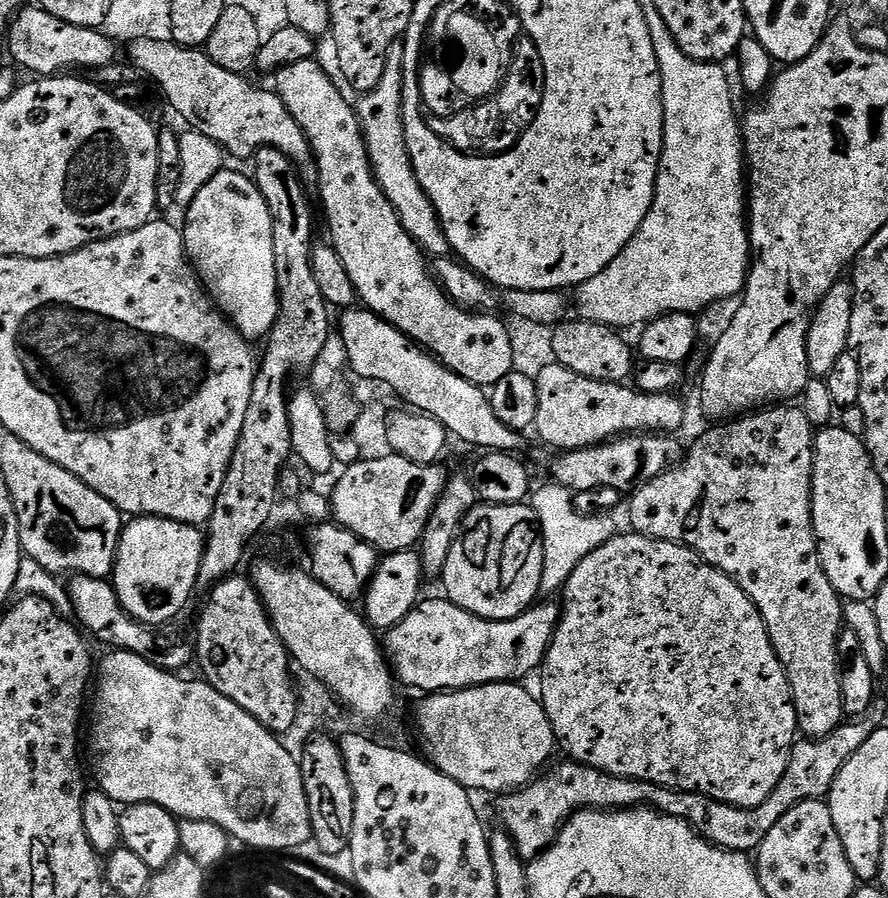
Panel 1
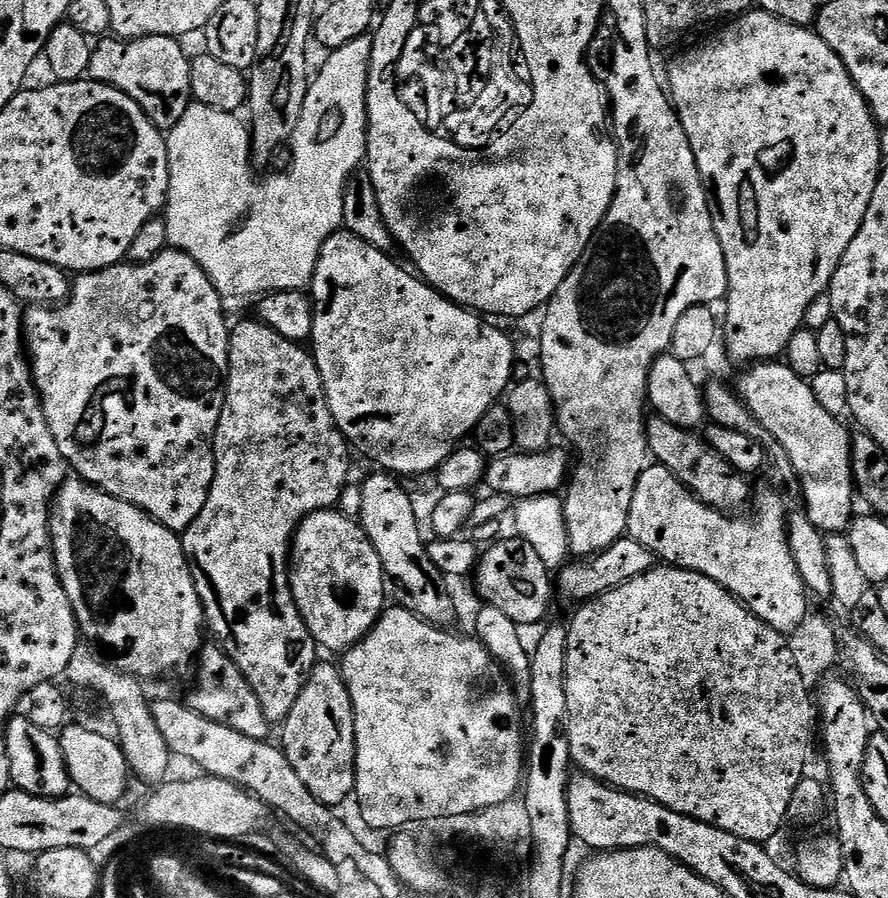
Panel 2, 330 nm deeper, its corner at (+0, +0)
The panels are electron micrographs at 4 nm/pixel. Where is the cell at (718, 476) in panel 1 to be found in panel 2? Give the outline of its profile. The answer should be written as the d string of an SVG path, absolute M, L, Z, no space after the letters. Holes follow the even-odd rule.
M653 463L645 467L636 483L634 498L630 502L627 535L642 542L646 550L654 553L657 561L674 568L697 572L718 582L775 632L789 634L810 610L810 593L803 584L803 578L799 576L794 558L791 557L790 546L787 544L789 513L784 510L785 497L781 496L779 491L767 491L760 492L757 496L755 493L756 509L753 510L752 516L746 517L745 520L732 520L736 518L708 507L692 495L692 489L687 488L678 478L674 478L670 470L666 470L661 464Z

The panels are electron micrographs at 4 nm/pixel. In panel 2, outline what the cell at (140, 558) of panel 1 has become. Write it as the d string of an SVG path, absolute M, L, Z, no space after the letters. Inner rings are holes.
M337 510L310 514L296 527L290 579L294 602L323 651L347 652L376 625L386 607L386 577L374 546L355 519Z

